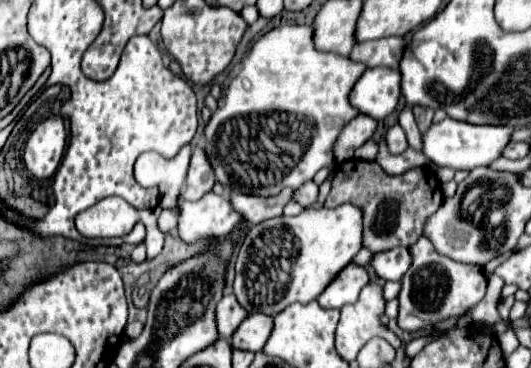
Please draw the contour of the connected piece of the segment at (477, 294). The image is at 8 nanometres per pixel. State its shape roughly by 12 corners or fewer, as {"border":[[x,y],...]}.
{"border":[[410,246],[398,326],[418,332],[486,294],[480,266]]}

